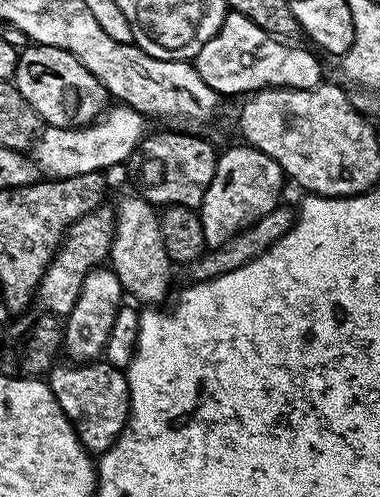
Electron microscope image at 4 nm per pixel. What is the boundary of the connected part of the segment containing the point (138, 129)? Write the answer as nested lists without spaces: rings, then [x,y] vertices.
[[[116,103],[105,108],[102,116],[90,125],[44,125],[30,146],[30,157],[40,168],[41,174],[48,179],[100,173],[123,161],[125,164],[131,158],[146,136],[144,125],[146,119],[141,113],[128,105]]]

